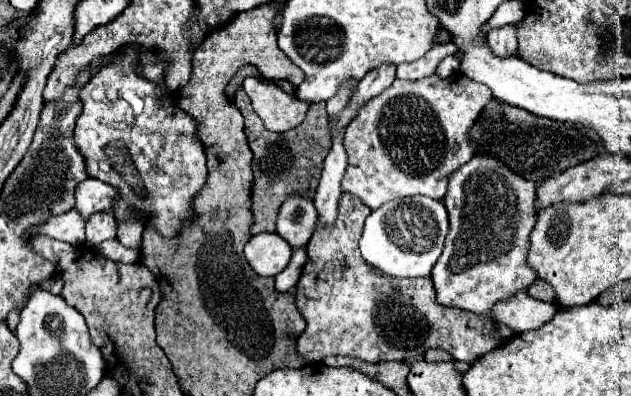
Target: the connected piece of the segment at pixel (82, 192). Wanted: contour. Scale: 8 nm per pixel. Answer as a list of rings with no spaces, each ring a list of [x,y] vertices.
[[[85,179],[75,187],[75,207],[87,221],[97,211],[111,213],[111,201],[117,197],[115,189],[97,179]]]

